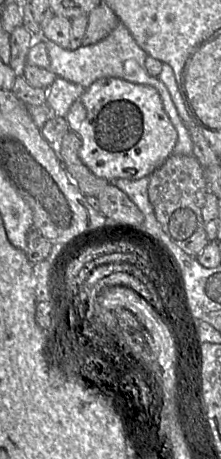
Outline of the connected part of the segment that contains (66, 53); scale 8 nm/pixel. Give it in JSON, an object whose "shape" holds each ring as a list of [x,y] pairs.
{"shape":[[[118,22],[117,26],[106,38],[93,45],[82,45],[75,50],[69,50],[52,41],[46,41],[46,47],[50,58],[48,69],[57,77],[80,84],[85,88],[100,78],[119,78],[132,83],[154,87],[158,91],[164,110],[178,134],[178,140],[172,154],[192,155],[192,139],[178,114],[167,87],[157,77],[150,76],[147,73],[145,68],[147,53],[138,46],[124,24]]]}

